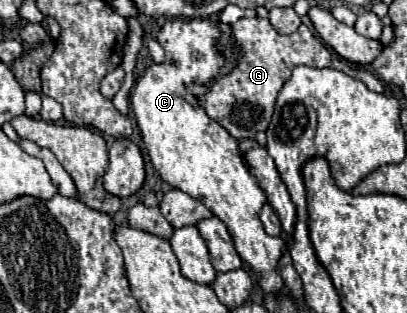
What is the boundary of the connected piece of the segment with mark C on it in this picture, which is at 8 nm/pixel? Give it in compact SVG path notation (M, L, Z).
M215 18L167 20L157 34L157 42L165 50L165 64L149 66L131 90L129 100L149 158L161 178L173 188L201 200L227 226L237 254L257 274L263 292L277 294L283 287L277 266L287 246L283 238L269 236L263 230L259 210L265 204L265 192L251 176L237 140L221 124L207 118L195 96L185 90L187 84L209 84L219 76L225 64L215 44L219 36L221 30Z

